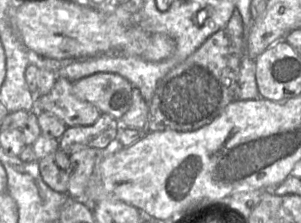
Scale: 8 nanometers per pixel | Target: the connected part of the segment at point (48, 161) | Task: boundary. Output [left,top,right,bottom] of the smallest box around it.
[38,149,71,193]

